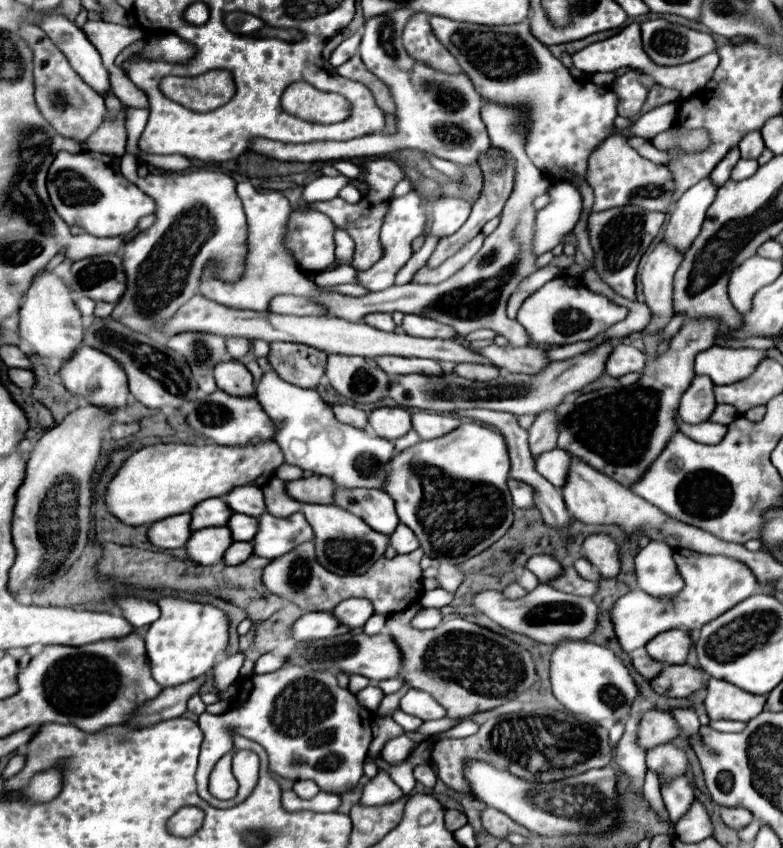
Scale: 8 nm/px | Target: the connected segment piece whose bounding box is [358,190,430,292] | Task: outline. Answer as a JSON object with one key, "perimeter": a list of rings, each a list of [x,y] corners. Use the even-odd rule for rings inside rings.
{"perimeter":[[[414,190],[412,194],[406,194],[402,198],[394,198],[390,212],[384,220],[382,226],[382,246],[384,246],[384,256],[366,272],[358,272],[358,282],[370,290],[370,292],[378,292],[384,288],[390,288],[394,284],[394,276],[398,274],[398,270],[410,260],[410,256],[414,254],[412,250],[412,240],[424,234],[424,228],[430,220],[430,210],[428,210],[428,200],[424,198],[422,192]]]}

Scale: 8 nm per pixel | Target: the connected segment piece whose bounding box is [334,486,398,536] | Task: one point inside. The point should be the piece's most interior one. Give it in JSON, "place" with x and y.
{"place":[375,507]}

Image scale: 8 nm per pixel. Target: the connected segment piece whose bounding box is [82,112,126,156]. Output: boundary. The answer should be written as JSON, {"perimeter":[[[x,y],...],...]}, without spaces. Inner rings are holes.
{"perimeter":[[[122,112],[114,122],[104,118],[98,132],[94,132],[90,140],[82,144],[82,148],[102,154],[112,154],[112,156],[122,156],[124,144],[126,144],[126,128],[124,128],[124,112]]]}

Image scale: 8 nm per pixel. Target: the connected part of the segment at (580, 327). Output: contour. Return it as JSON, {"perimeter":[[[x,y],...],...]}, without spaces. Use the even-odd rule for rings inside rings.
{"perimeter":[[[560,276],[546,282],[540,290],[530,294],[518,310],[518,322],[528,332],[532,344],[538,346],[564,346],[582,340],[592,340],[606,332],[612,324],[624,320],[628,310],[614,304],[602,294],[588,290],[578,276]]]}

